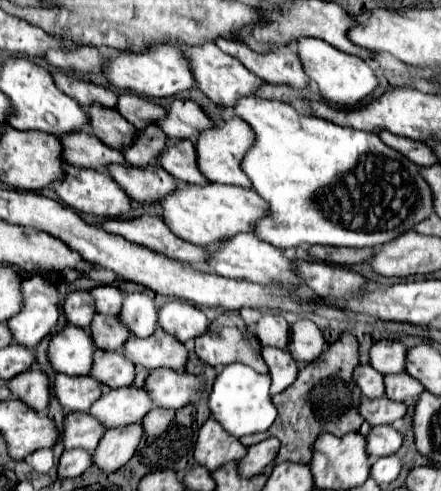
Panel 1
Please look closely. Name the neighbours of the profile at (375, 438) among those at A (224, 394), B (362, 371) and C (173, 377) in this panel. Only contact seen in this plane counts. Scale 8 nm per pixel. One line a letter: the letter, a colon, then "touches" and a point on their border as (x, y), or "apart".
A: apart
B: apart
C: apart

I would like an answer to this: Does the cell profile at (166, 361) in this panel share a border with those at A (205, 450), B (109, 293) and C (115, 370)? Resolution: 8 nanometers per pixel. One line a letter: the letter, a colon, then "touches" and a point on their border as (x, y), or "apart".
A: apart
B: apart
C: touches (128, 360)

